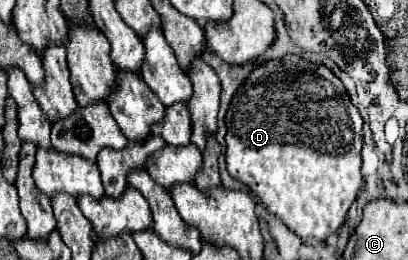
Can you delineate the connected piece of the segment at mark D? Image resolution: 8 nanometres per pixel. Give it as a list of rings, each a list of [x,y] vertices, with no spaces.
[[[288,55],[282,61],[268,61],[264,65],[258,65],[248,75],[246,83],[232,97],[230,109],[226,113],[226,125],[228,125],[228,133],[226,133],[226,163],[228,163],[228,173],[234,179],[238,179],[244,185],[248,185],[250,191],[266,205],[268,213],[274,215],[276,219],[280,219],[302,241],[306,241],[306,239],[312,237],[312,239],[324,243],[330,235],[334,235],[334,233],[340,231],[340,227],[346,221],[346,213],[348,213],[350,205],[356,201],[356,193],[358,193],[358,189],[364,183],[362,181],[362,173],[360,173],[360,167],[362,167],[362,157],[360,157],[360,151],[362,151],[362,123],[364,121],[362,121],[358,109],[350,103],[350,97],[348,97],[344,85],[340,83],[338,77],[334,77],[328,71],[328,67],[324,67],[324,65],[312,65],[312,63],[308,63],[306,59],[302,59],[298,55]]]

